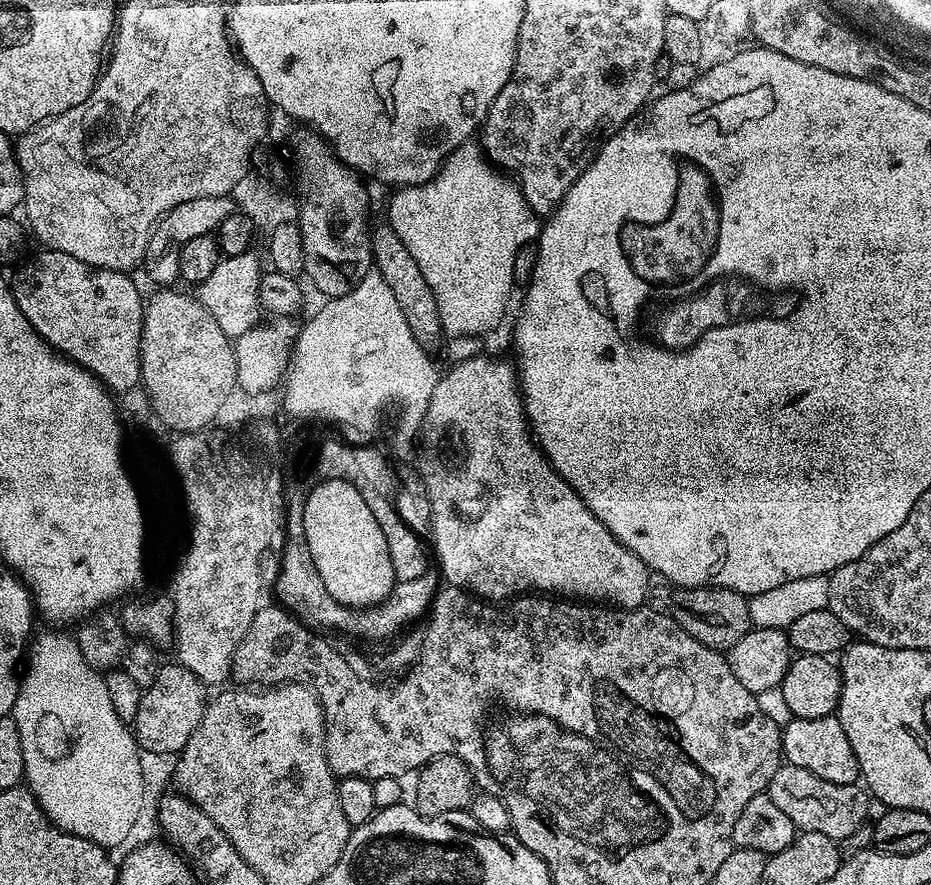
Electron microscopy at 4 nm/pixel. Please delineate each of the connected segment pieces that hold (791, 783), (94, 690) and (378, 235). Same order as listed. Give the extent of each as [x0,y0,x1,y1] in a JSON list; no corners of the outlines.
[[766,762,870,841],[11,630,143,850],[370,222,444,348]]

